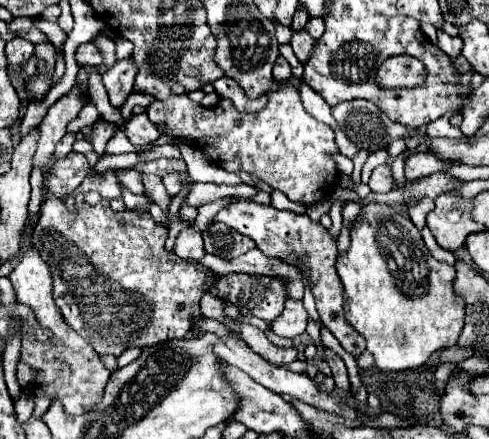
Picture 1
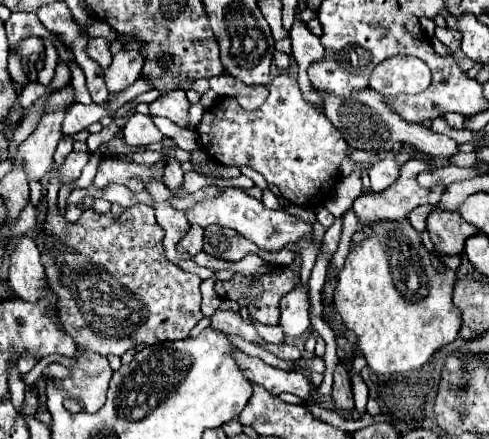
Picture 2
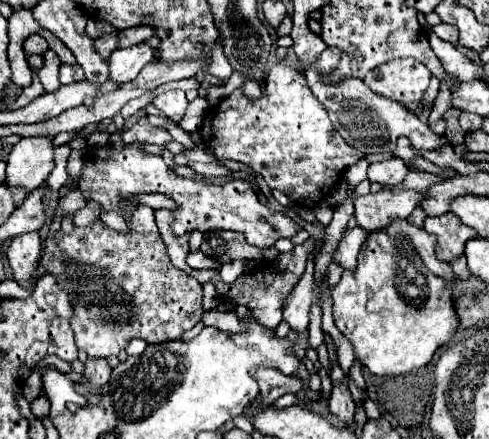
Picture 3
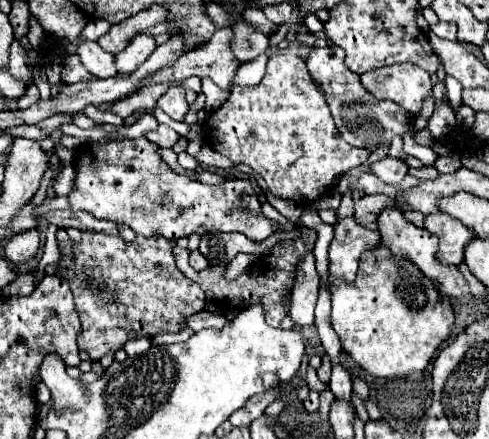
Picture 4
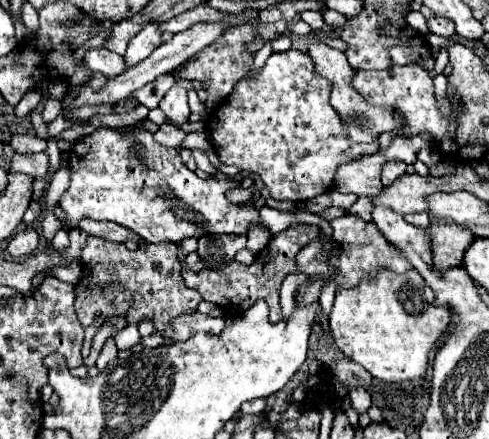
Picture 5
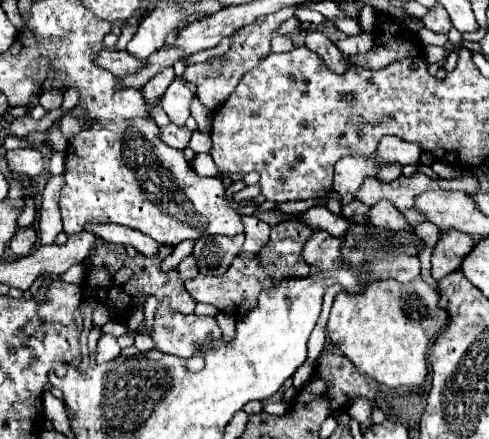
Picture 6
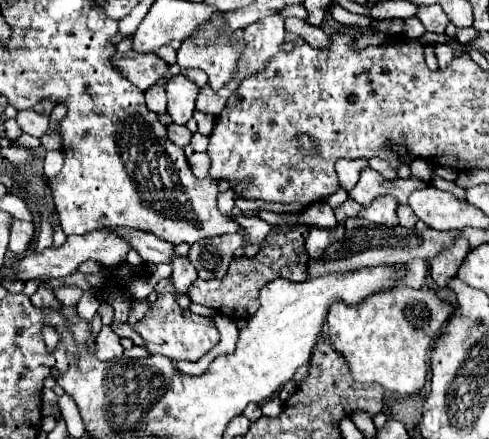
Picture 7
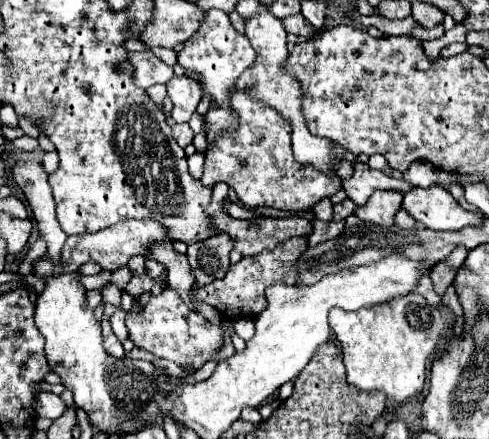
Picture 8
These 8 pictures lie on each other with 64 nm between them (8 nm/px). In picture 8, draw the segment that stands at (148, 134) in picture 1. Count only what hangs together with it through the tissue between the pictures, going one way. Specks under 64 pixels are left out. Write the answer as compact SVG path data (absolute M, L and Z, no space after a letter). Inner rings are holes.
M174 124L172 126L172 138L182 146L186 148L188 144L192 144L192 138L194 138L194 132L188 124Z

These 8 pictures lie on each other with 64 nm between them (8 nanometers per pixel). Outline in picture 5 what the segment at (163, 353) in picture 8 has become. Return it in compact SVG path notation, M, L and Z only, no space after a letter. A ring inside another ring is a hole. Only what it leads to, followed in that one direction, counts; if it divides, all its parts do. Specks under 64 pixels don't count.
M194 312L194 314L178 316L168 326L168 330L164 332L164 336L174 338L174 342L182 342L182 340L192 338L200 330L206 330L210 334L220 334L224 330L224 326L226 326L224 324L224 318L214 318L214 316L206 316L206 314Z

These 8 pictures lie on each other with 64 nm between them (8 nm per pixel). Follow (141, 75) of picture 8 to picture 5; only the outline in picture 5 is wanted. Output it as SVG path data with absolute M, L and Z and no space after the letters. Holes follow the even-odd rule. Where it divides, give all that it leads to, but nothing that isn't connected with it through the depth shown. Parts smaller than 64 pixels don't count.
M92 48L84 54L84 64L92 70L92 72L100 72L106 78L118 76L120 72L126 70L126 64L122 60L120 54L114 54L106 48Z

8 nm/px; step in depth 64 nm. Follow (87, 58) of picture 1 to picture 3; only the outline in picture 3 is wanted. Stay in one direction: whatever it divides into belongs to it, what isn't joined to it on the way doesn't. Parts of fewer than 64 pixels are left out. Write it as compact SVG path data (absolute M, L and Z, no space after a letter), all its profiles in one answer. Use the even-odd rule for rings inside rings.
M118 32L96 38L94 46L96 46L96 52L100 52L100 56L106 56L106 60L108 60L108 56L118 48Z

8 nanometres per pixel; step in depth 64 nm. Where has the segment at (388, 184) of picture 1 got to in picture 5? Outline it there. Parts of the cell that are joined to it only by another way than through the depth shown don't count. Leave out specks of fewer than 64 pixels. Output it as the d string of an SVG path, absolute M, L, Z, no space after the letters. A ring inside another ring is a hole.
M386 160L386 164L382 166L380 178L382 178L382 184L388 186L388 184L392 184L394 180L398 180L398 178L404 176L404 174L406 174L406 164L404 164L404 162L398 162L398 160Z

